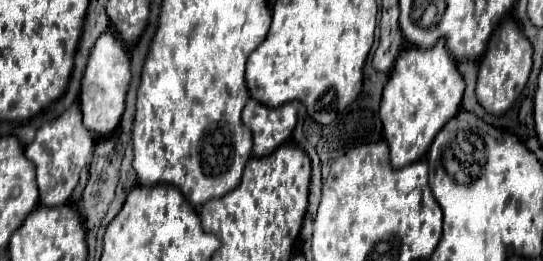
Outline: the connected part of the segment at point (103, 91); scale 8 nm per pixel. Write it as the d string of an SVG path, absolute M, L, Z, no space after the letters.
M114 32L102 34L98 42L94 44L88 66L82 78L82 92L80 92L80 110L84 118L84 126L94 134L96 140L108 136L118 124L124 114L124 100L126 90L130 84L130 58L126 46L122 46L122 40L116 38Z

